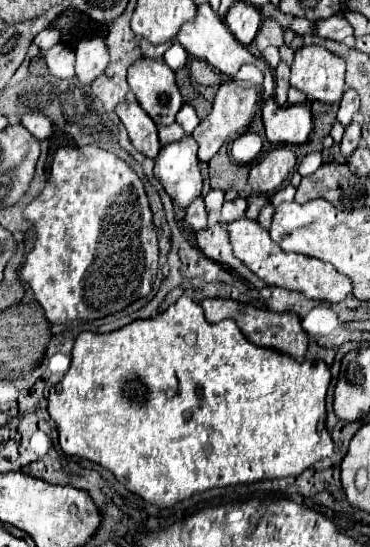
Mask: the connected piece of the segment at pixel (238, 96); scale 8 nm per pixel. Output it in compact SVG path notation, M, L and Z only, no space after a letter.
M233 80L229 82L223 82L219 86L219 90L215 92L215 100L213 100L213 108L211 108L211 114L199 122L197 130L193 130L193 138L197 140L199 144L199 160L201 162L209 162L215 152L221 148L223 140L229 136L229 134L237 134L237 132L245 132L247 126L249 126L249 118L253 114L253 108L257 104L257 90L255 88L243 88L243 86L237 86Z

